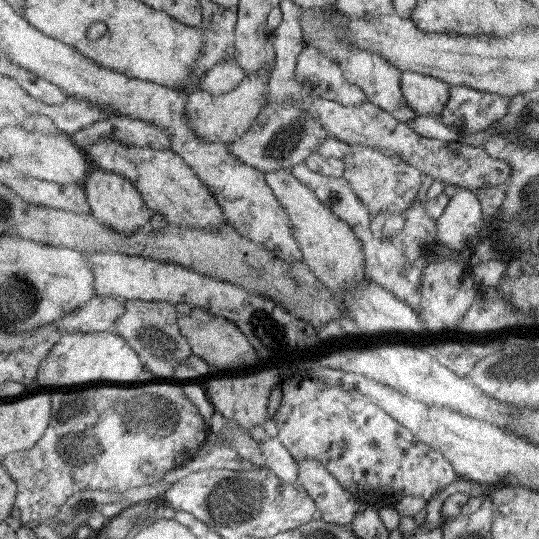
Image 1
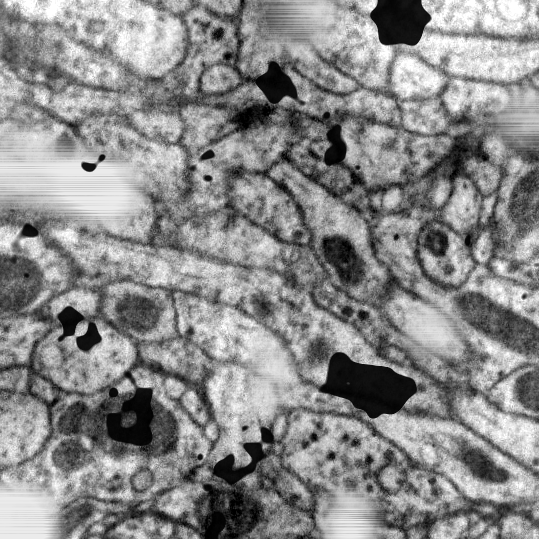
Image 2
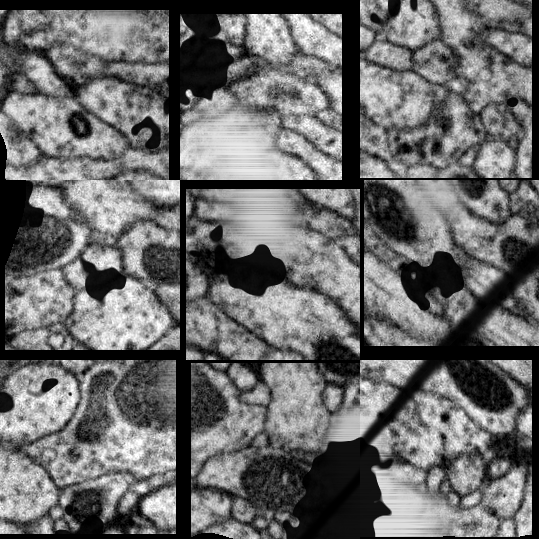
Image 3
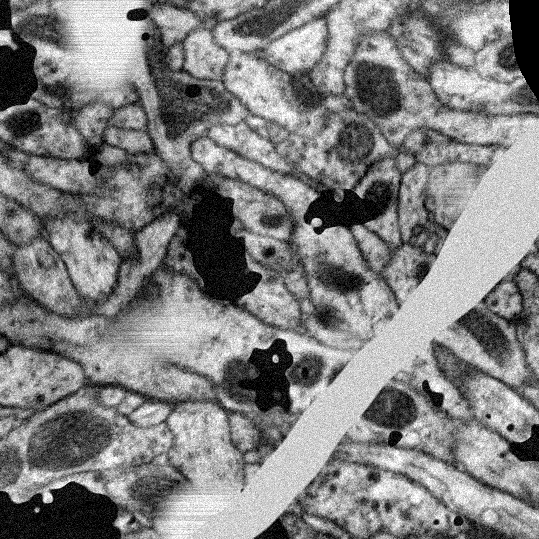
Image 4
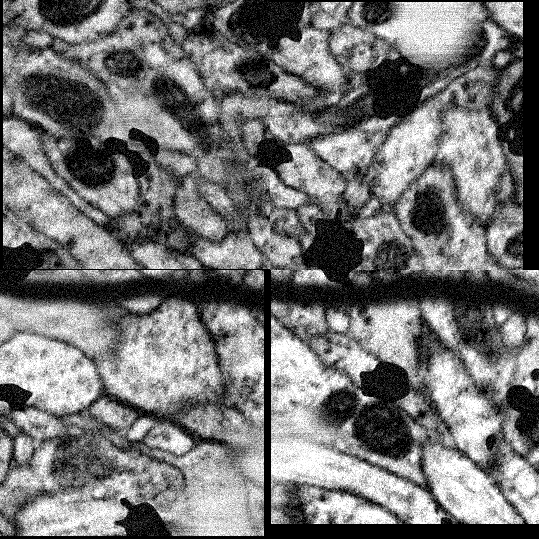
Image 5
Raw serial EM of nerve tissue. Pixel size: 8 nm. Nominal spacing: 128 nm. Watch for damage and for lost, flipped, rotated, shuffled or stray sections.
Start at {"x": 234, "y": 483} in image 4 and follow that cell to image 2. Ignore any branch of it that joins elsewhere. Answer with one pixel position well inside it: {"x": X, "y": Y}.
{"x": 244, "y": 406}

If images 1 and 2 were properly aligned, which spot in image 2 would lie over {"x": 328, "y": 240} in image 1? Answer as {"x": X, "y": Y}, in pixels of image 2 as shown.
{"x": 326, "y": 225}

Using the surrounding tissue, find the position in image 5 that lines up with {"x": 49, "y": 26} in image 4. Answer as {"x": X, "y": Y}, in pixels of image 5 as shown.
{"x": 135, "y": 71}

